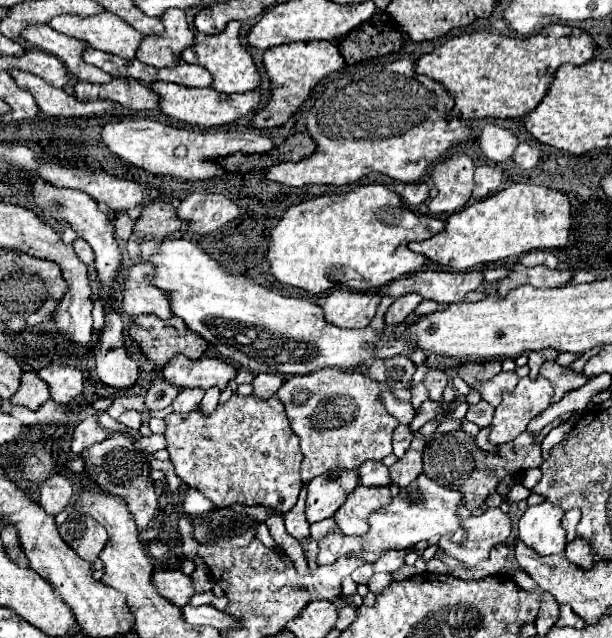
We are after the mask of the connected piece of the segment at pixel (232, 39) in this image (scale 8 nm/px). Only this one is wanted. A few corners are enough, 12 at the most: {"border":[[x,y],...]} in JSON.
{"border":[[240,22],[185,49],[179,59],[206,68],[222,94],[260,84],[240,46]]}

